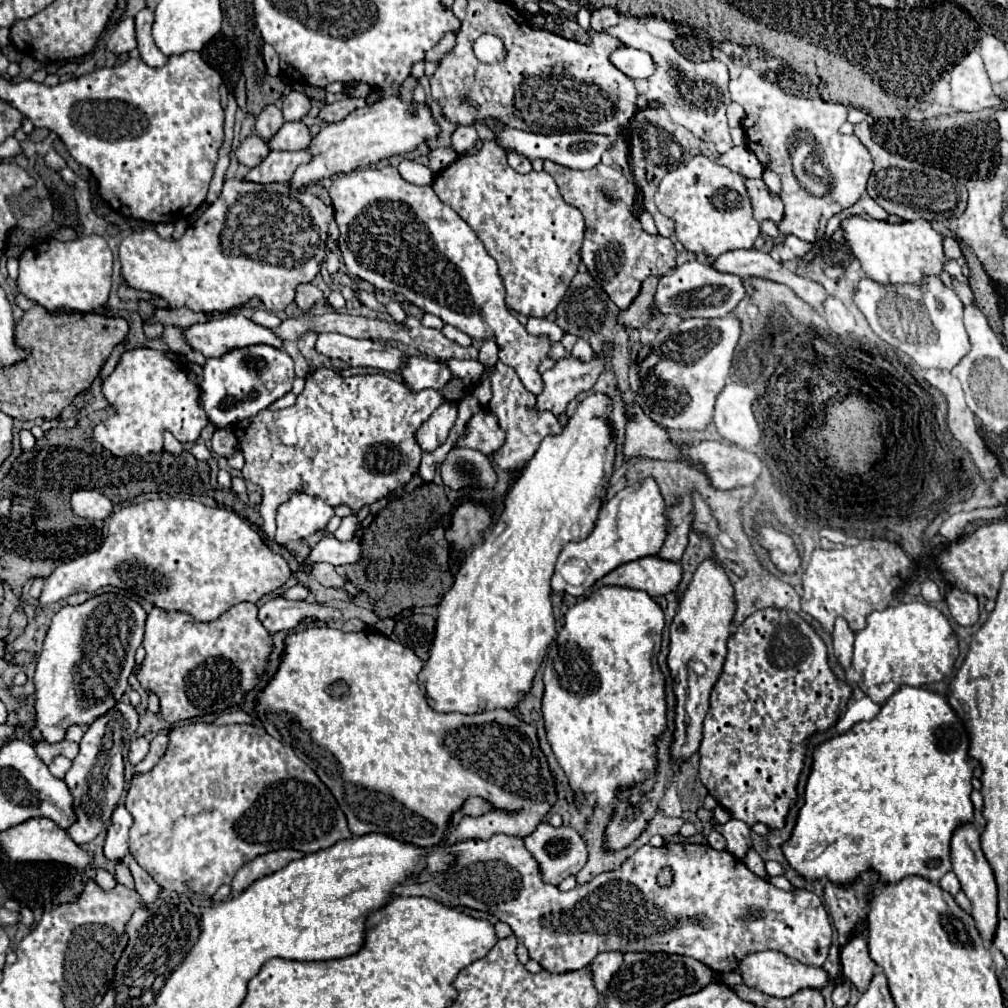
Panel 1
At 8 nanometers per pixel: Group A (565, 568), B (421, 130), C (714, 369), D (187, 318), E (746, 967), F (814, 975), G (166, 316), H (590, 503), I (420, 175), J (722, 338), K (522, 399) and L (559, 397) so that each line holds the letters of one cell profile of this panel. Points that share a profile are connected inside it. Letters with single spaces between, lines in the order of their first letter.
A
B
C J
D G
E F
H
I
K
L

